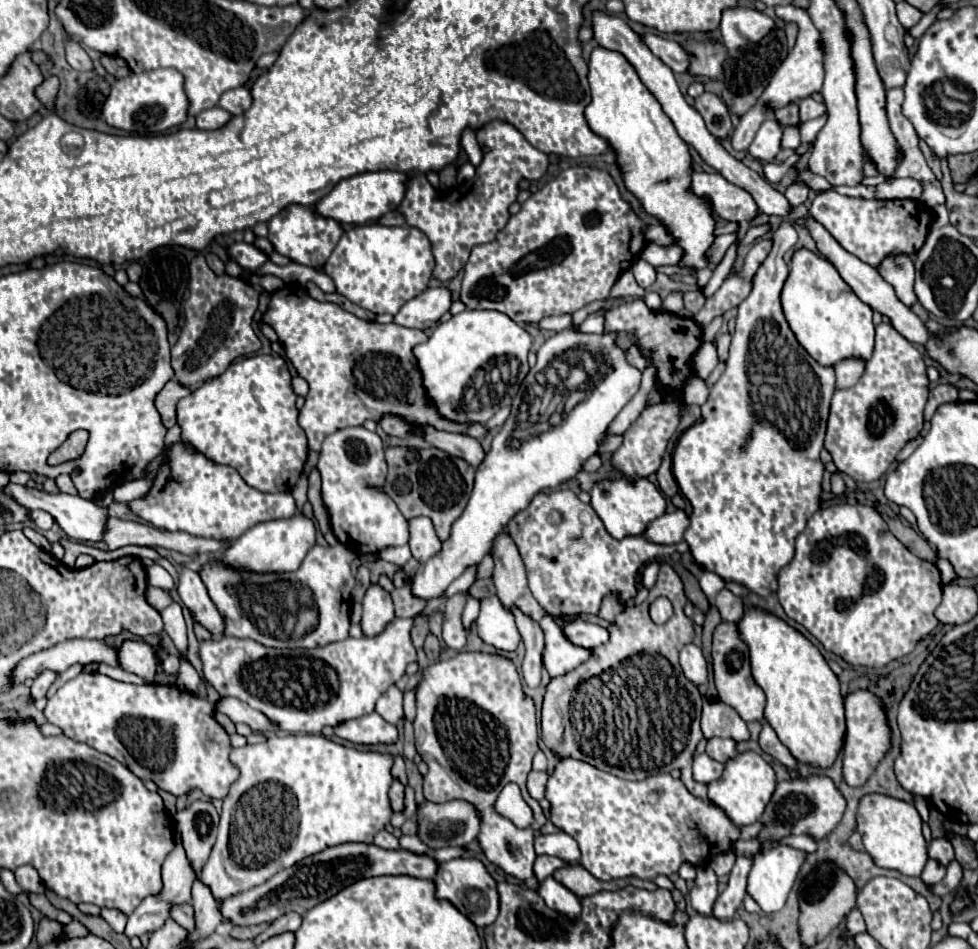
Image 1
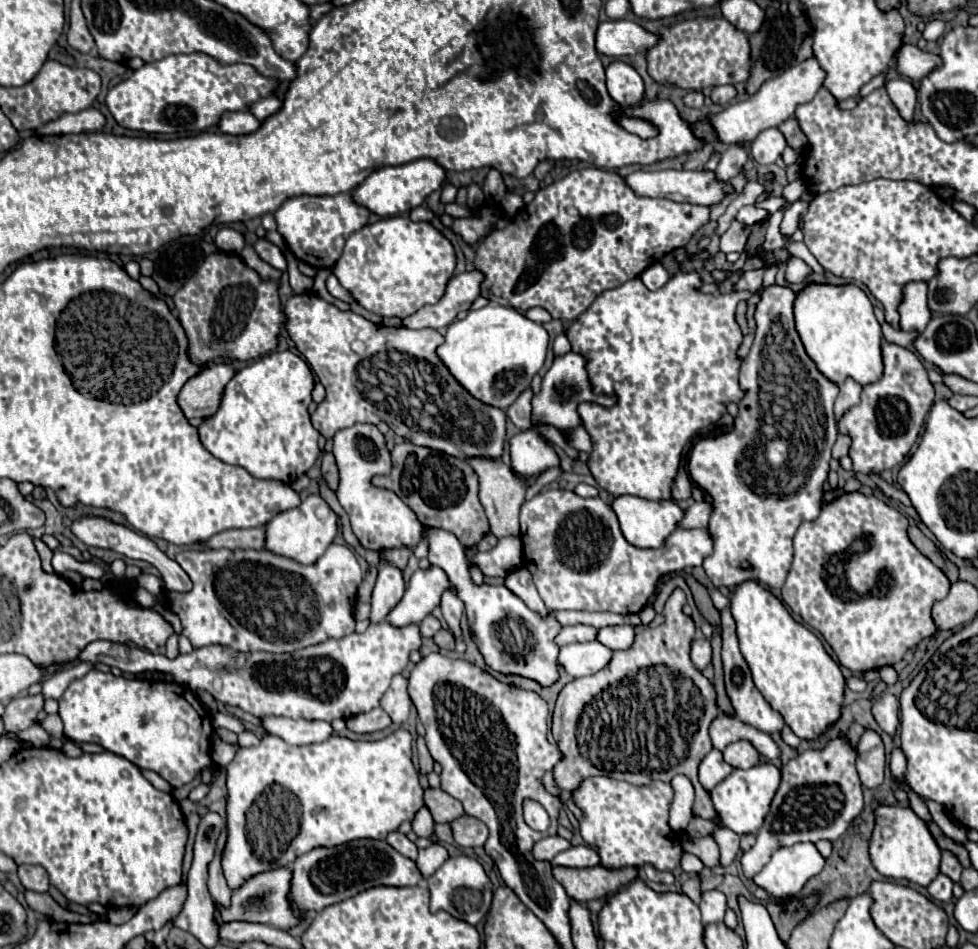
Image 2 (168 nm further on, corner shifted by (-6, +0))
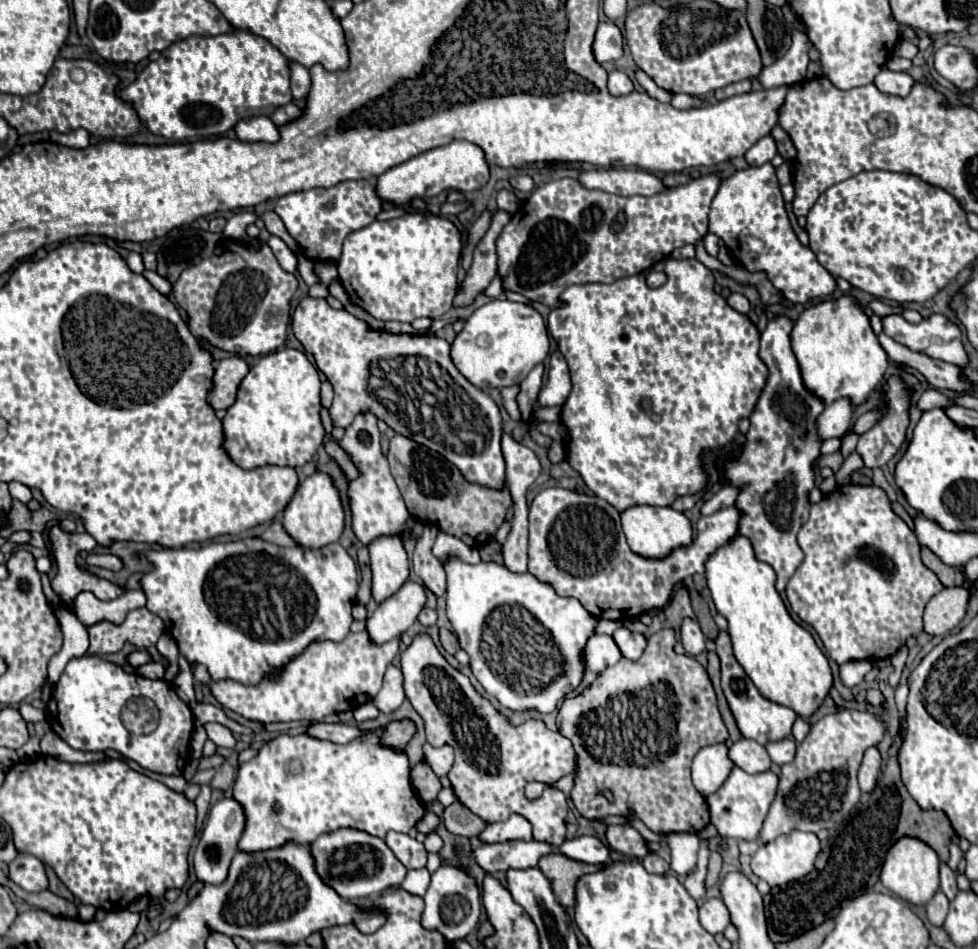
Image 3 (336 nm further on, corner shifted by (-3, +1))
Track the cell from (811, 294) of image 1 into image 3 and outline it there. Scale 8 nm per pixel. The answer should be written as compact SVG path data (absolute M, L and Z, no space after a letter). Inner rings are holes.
M854 297L822 301L804 309L792 329L792 349L800 363L806 389L822 399L824 405L842 397L850 399L854 407L866 403L888 369L888 355L884 355L884 349L876 343L870 321Z

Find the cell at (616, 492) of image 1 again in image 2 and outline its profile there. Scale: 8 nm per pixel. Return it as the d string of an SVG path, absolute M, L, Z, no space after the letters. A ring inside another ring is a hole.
M617 496L613 498L611 508L617 514L625 540L639 548L661 546L663 540L677 528L677 522L683 518L683 510L673 500L645 500L637 496Z

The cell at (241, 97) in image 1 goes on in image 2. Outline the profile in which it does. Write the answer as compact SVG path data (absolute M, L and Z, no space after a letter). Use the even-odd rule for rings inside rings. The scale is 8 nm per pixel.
M267 96L267 98L261 98L257 102L253 102L249 106L249 112L257 118L257 120L265 120L267 116L271 116L273 112L277 112L281 108L281 100L275 98L275 96Z

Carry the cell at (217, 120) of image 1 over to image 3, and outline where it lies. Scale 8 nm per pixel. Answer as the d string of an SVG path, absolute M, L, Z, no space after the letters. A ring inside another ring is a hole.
M252 117L246 121L240 121L236 125L236 135L240 141L266 141L276 143L280 139L278 127L270 121L270 117Z

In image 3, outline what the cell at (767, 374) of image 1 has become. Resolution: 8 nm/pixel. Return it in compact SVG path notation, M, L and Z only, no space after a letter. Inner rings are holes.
M776 317L768 323L768 327L762 331L762 341L760 341L760 359L768 367L768 383L754 407L754 413L750 415L750 431L746 433L746 447L738 461L728 461L726 463L726 479L734 487L742 487L736 507L744 511L744 523L740 523L740 535L748 537L754 545L756 557L764 563L768 563L776 575L778 583L776 589L780 595L784 595L788 579L794 575L798 565L804 559L804 553L796 541L796 535L802 527L802 523L808 519L810 503L808 503L808 493L814 487L814 469L812 461L820 455L820 441L816 439L816 417L820 411L824 411L824 403L816 399L814 395L808 395L804 391L804 383L800 383L800 367L796 363L796 355L790 347L790 331L792 331L792 321L788 317Z

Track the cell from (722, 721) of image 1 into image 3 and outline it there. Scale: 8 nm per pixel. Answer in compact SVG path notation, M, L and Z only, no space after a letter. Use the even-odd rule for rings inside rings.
M784 739L784 741L776 741L776 743L768 743L766 749L768 749L768 755L772 757L772 761L778 763L778 765L790 763L796 757L796 741L794 739Z

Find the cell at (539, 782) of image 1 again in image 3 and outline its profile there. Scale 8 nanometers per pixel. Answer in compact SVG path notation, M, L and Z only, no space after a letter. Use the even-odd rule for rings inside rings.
M662 629L648 639L648 647L638 661L622 657L620 663L608 667L582 695L568 697L562 703L558 711L558 731L572 741L578 755L576 785L570 797L584 817L636 815L650 831L660 835L680 831L700 833L708 827L708 805L692 785L690 765L702 747L724 743L728 729L720 717L716 693L706 669L694 657L676 655L674 643L674 631ZM604 789L612 791L614 803L606 803L606 797L594 797Z

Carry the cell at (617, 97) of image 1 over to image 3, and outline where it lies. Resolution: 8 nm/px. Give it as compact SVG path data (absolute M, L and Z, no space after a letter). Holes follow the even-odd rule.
M612 71L610 77L608 77L608 91L610 91L612 95L620 97L620 95L632 93L632 91L634 91L634 85L632 85L632 81L628 79L626 73L622 73L622 71Z

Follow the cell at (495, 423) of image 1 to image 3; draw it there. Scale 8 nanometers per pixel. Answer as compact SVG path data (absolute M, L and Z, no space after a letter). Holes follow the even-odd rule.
M538 363L528 377L520 383L520 395L518 395L518 403L520 403L520 411L524 415L524 421L528 421L532 405L536 403L536 397L542 387L542 377L544 377L544 363Z

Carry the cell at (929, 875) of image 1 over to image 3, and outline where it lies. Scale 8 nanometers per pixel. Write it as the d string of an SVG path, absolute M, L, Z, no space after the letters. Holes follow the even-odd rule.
M940 891L936 893L936 897L926 905L926 915L928 915L928 921L934 925L934 927L942 927L944 919L946 919L946 913L948 913L948 899L946 895Z

